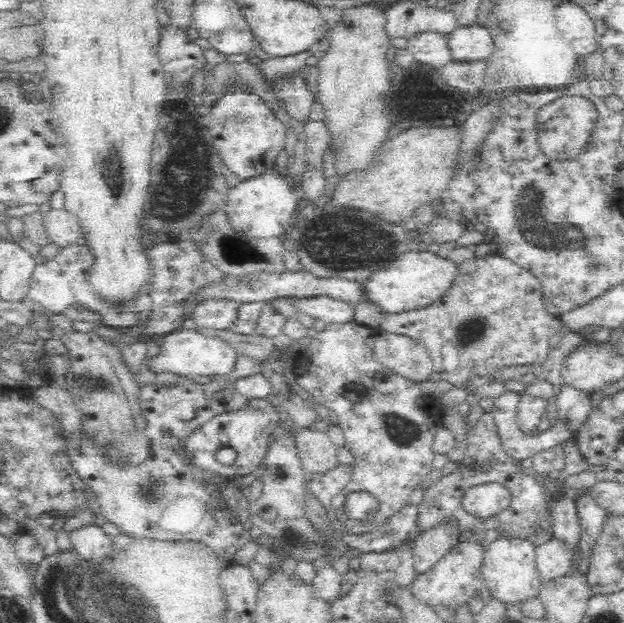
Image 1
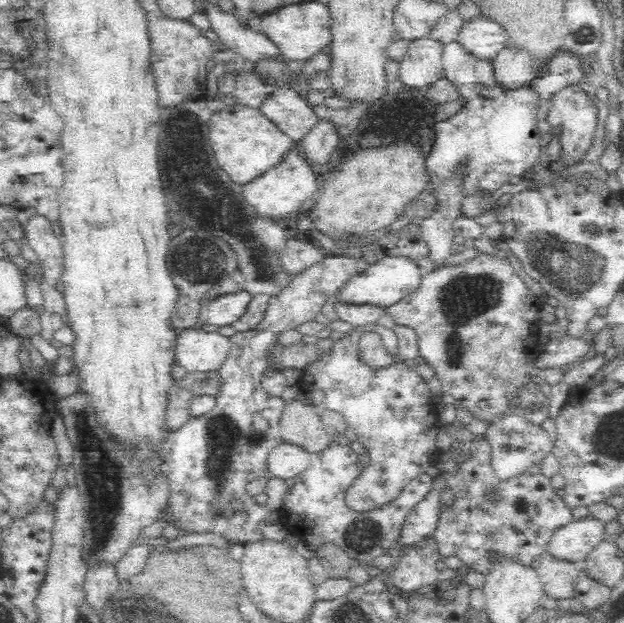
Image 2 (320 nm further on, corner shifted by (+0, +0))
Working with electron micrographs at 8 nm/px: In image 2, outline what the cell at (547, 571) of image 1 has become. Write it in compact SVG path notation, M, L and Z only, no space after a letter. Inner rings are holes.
M590 516L576 520L554 532L544 554L556 561L581 566L604 536L605 525L596 518Z

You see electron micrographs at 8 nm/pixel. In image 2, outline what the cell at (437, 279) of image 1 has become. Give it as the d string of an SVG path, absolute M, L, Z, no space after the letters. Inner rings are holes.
M404 256L382 257L377 261L370 266L363 266L358 273L347 279L345 286L336 294L339 300L369 304L385 309L420 288L425 268L419 267L418 262Z

